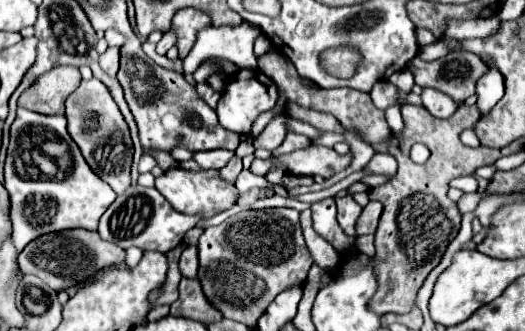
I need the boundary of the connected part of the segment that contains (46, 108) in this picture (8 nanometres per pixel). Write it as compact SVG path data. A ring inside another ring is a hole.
M57 65L55 69L39 75L27 91L21 93L19 105L43 115L63 113L65 99L79 87L81 73L73 65Z

